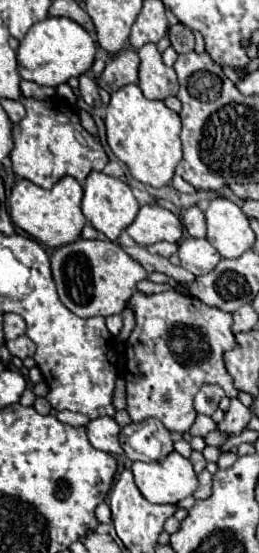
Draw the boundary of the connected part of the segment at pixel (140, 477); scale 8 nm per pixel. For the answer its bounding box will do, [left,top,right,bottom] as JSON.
[132,451,198,505]

